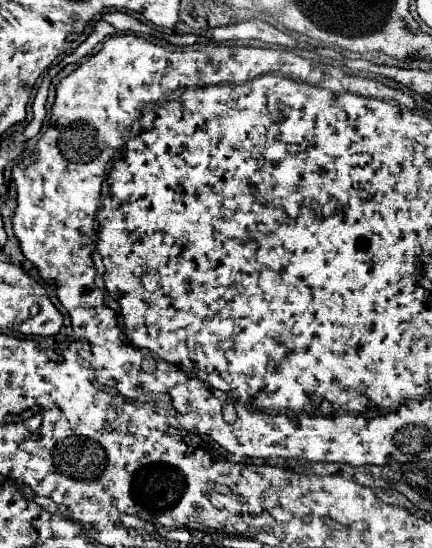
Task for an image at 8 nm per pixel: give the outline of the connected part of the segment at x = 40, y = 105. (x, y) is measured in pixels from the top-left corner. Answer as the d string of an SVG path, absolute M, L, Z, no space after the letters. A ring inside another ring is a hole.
M53 68L53 70L51 70L51 74L43 80L43 84L41 84L41 88L39 88L39 92L37 92L35 100L33 100L33 120L31 120L31 124L33 124L33 136L37 136L37 134L39 134L39 130L41 130L41 122L43 122L43 118L45 118L47 88L49 88L49 84L51 84L53 74L57 74L57 70L55 70L55 68Z

